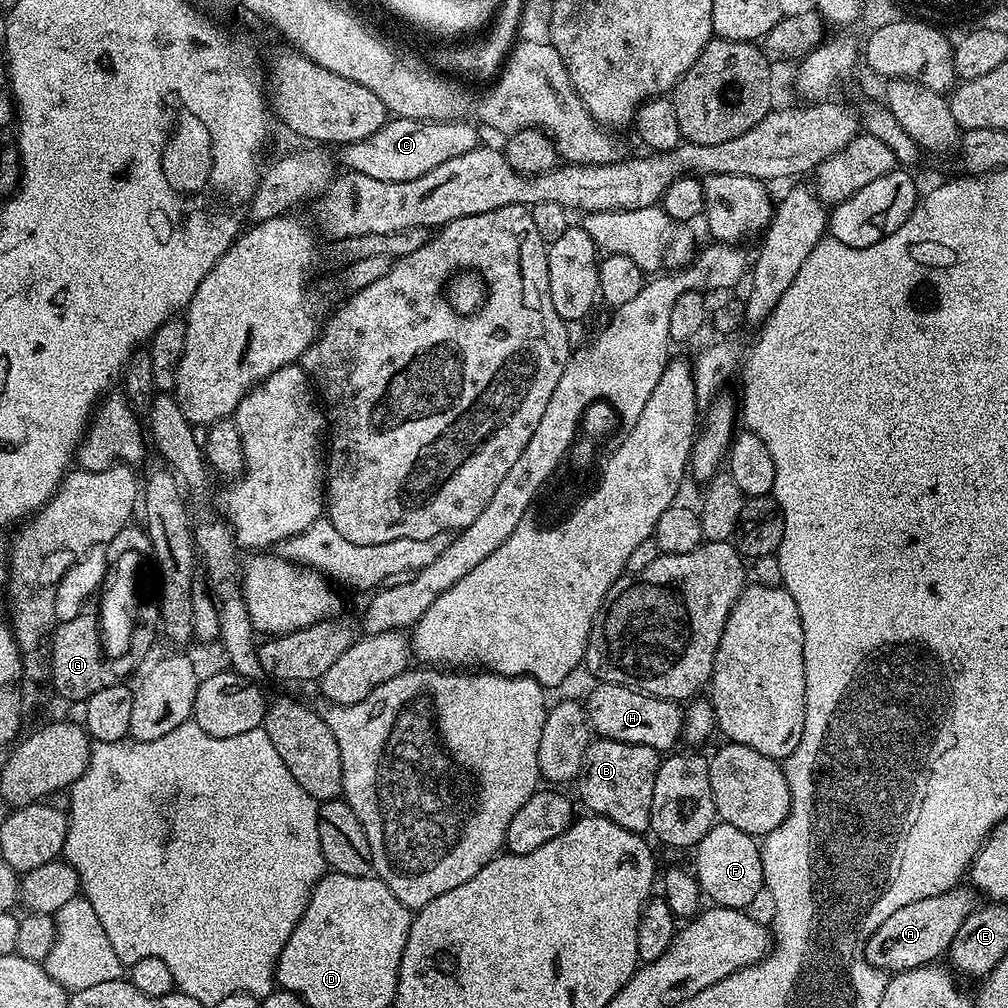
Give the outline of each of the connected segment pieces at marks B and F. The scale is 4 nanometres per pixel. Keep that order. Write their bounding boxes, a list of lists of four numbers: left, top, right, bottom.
[[574,738,661,833],[696,822,764,909]]

